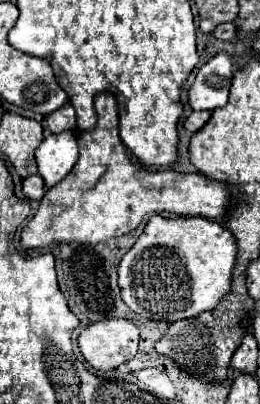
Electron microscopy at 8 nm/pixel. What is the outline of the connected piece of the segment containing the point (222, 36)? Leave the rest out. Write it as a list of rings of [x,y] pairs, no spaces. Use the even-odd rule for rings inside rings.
[[[232,22],[232,24],[220,24],[220,26],[216,26],[216,30],[212,32],[218,40],[228,40],[228,42],[234,42],[236,44],[236,24]]]

